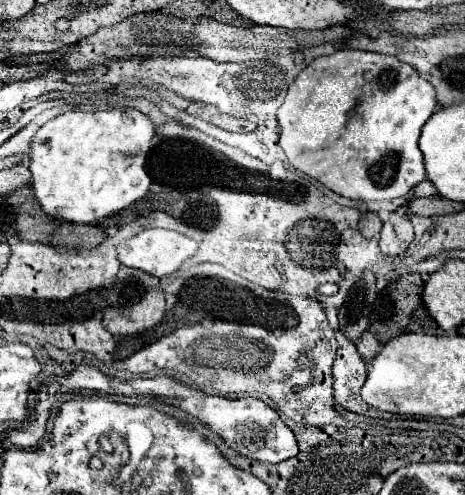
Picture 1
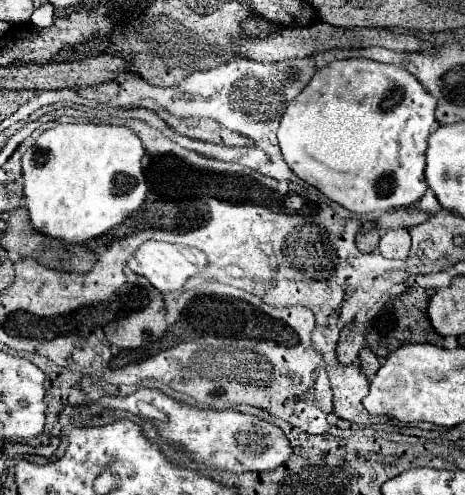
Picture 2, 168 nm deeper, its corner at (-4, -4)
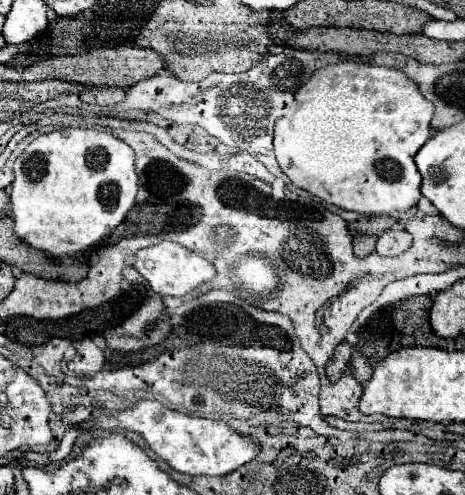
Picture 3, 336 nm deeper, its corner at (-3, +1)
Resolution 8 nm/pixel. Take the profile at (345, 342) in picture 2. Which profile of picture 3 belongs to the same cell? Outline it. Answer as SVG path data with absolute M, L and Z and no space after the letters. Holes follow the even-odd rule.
M345 341L337 345L333 357L327 361L327 377L329 377L331 381L337 381L337 379L345 373L347 363L349 363L349 359L351 359L351 349L353 349L353 347L351 347L349 343L345 343Z

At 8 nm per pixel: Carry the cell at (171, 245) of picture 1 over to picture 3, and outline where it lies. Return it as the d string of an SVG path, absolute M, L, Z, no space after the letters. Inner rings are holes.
M161 241L157 245L139 249L135 259L135 269L149 281L151 289L159 295L173 295L181 297L187 295L191 289L199 287L201 283L213 279L213 265L205 257L197 255L195 251L175 243L175 241Z

